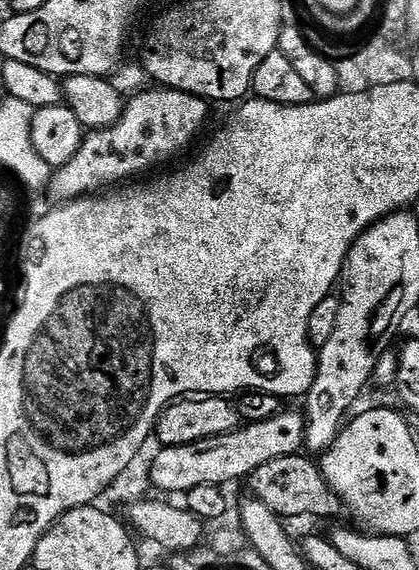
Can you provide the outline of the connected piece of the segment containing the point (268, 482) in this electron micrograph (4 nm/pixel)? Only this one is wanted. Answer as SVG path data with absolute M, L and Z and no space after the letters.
M298 452L291 456L279 456L279 460L271 460L250 474L247 485L250 486L252 497L258 498L271 512L275 512L282 520L289 518L305 518L310 514L313 518L337 518L343 513L343 503L337 493L327 484L320 465L313 462L304 453Z

